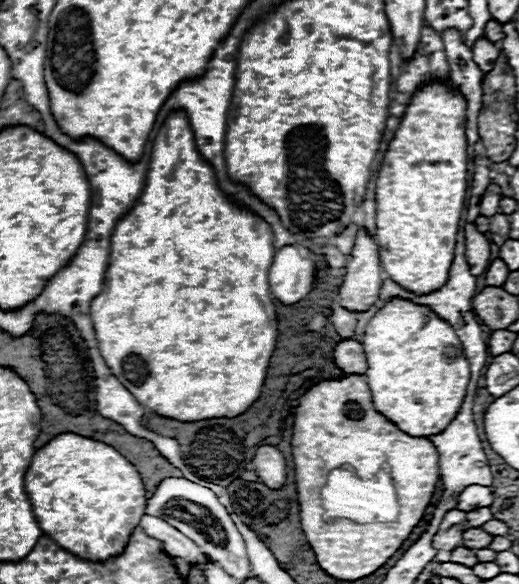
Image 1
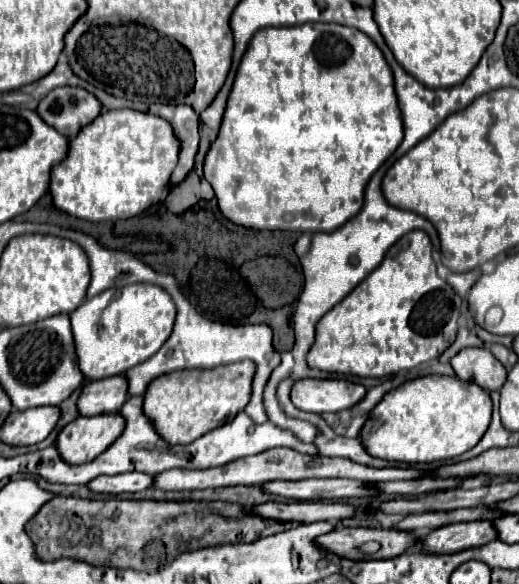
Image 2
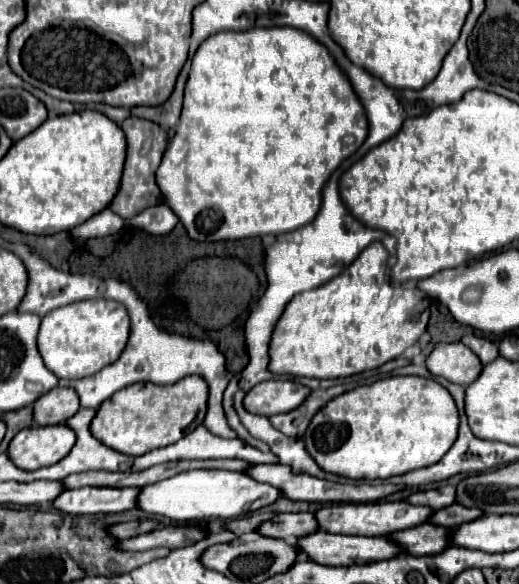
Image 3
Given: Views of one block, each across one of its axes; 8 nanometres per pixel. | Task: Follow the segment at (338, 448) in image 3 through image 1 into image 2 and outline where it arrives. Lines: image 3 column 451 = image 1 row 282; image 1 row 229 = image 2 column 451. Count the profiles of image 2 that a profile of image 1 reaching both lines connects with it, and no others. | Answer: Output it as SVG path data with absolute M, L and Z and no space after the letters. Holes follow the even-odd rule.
M422 376L388 392L362 428L362 440L376 458L426 464L460 456L474 448L492 420L492 400L484 388L456 376Z

